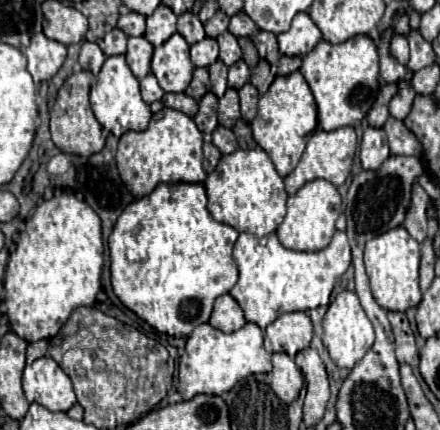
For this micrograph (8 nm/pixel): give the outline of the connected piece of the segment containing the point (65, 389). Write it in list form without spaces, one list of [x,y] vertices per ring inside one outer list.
[[[40,357],[32,365],[26,365],[22,375],[22,387],[30,403],[40,403],[50,411],[68,411],[76,403],[70,377],[58,367],[58,363],[52,357]]]

